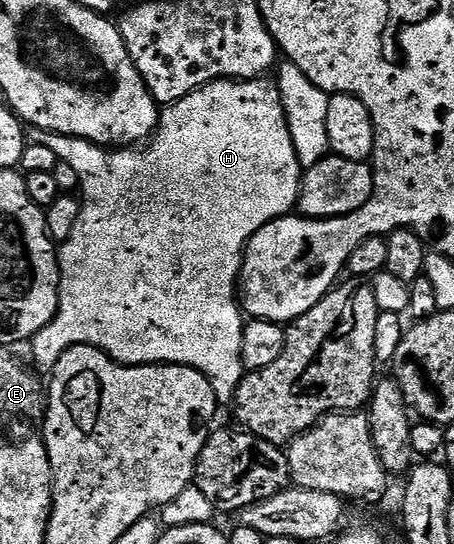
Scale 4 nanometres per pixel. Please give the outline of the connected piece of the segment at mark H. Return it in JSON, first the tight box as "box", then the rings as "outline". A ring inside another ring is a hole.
{"box":[31,77,303,404],"outline":[[[262,77],[259,79],[217,79],[213,83],[203,85],[177,103],[168,104],[160,112],[156,132],[144,149],[110,149],[92,143],[89,139],[77,139],[73,135],[58,135],[55,131],[38,130],[35,139],[36,142],[47,145],[47,149],[55,149],[58,160],[73,166],[75,173],[79,173],[81,182],[79,195],[83,202],[79,221],[71,237],[59,247],[61,305],[56,317],[38,335],[33,336],[31,340],[32,362],[42,372],[49,373],[56,367],[59,357],[63,357],[68,347],[89,343],[92,347],[108,353],[116,363],[123,363],[126,367],[178,363],[184,367],[199,369],[211,381],[217,394],[218,404],[232,404],[233,397],[237,393],[237,386],[247,374],[243,365],[243,329],[247,319],[238,299],[241,260],[245,258],[245,246],[248,245],[251,236],[259,233],[259,229],[263,229],[263,225],[290,214],[298,206],[301,198],[303,168],[295,151],[278,84],[272,78]]]}

